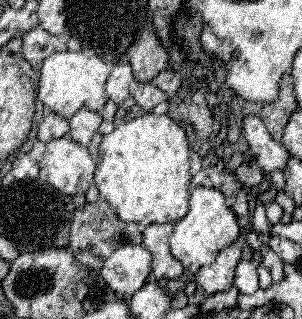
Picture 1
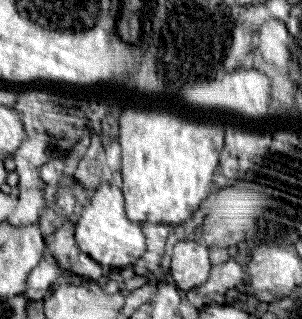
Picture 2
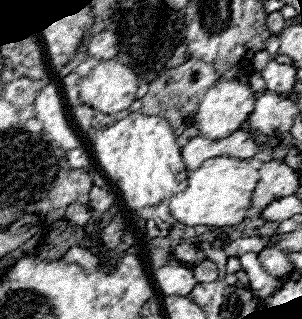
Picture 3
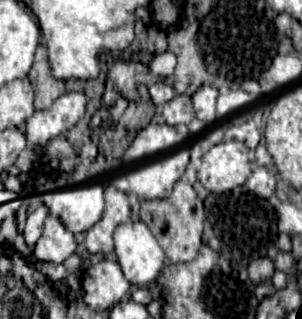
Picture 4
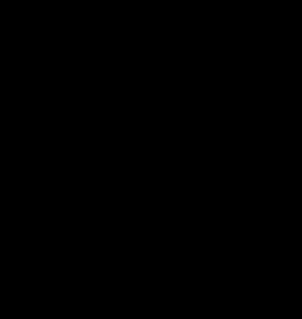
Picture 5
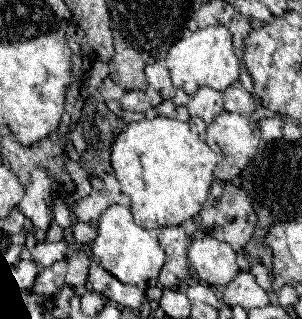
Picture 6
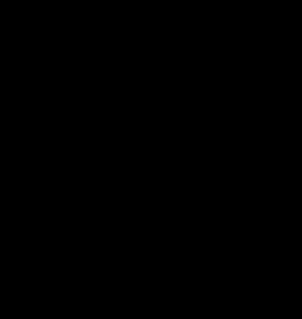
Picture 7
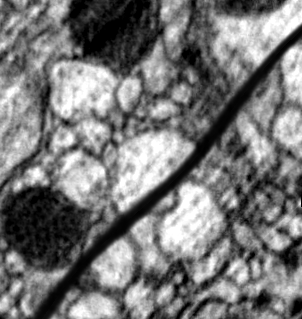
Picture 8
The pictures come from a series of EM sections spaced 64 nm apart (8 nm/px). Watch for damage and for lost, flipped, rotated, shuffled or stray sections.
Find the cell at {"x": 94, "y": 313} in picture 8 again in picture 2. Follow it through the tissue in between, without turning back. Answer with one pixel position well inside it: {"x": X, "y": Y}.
{"x": 228, "y": 275}

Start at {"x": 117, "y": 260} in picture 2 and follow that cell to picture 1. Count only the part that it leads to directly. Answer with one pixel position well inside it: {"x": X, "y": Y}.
{"x": 210, "y": 226}

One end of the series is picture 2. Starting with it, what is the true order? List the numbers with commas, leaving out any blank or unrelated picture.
2, 6, 8, 1, 3, 4

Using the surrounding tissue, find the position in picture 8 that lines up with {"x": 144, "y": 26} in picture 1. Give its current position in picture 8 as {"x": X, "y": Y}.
{"x": 155, "y": 36}

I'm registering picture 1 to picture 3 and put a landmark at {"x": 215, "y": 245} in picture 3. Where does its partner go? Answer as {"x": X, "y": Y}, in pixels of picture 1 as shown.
{"x": 252, "y": 203}

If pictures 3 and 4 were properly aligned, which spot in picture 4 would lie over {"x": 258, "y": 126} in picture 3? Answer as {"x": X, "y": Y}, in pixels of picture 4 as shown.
{"x": 107, "y": 269}

